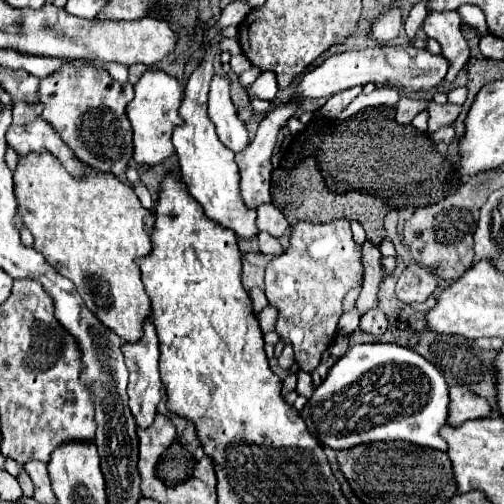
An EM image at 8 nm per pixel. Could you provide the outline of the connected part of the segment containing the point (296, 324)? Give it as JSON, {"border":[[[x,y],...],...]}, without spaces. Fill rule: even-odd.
{"border":[[[335,219],[321,225],[299,221],[291,227],[291,245],[279,257],[273,257],[265,271],[265,295],[277,309],[275,333],[295,351],[299,371],[311,373],[323,351],[331,345],[337,321],[343,313],[343,299],[363,277],[361,251],[355,249],[351,223]]]}

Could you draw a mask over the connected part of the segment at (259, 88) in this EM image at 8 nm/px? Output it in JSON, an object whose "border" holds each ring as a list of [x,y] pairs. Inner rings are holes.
{"border":[[[261,73],[257,77],[257,81],[253,85],[249,85],[249,89],[265,101],[273,101],[275,93],[277,93],[277,77],[273,73]]]}

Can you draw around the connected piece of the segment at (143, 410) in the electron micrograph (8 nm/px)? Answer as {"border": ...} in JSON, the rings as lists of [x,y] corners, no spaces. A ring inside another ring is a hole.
{"border":[[[151,319],[145,321],[143,331],[145,333],[139,339],[139,343],[125,343],[123,345],[123,355],[125,355],[127,369],[129,369],[129,385],[127,385],[129,409],[131,409],[131,415],[135,417],[137,427],[147,429],[147,427],[151,427],[151,421],[155,419],[157,403],[161,399],[161,379],[159,379],[159,341],[157,341],[157,333],[155,333]]]}

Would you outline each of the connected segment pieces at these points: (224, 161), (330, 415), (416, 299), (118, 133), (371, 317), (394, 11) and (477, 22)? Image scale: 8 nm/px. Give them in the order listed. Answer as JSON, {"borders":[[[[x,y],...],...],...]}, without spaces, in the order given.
{"borders":[[[[237,27],[221,29],[211,39],[209,47],[205,49],[203,63],[189,77],[187,87],[185,87],[185,97],[183,97],[183,103],[179,109],[179,115],[185,123],[179,129],[175,129],[173,145],[175,145],[177,157],[179,157],[179,167],[181,167],[181,175],[187,185],[187,191],[203,207],[205,215],[209,219],[213,219],[215,223],[219,223],[221,227],[235,231],[235,235],[239,239],[253,239],[259,233],[257,223],[255,223],[257,213],[255,213],[255,209],[249,209],[243,203],[243,197],[239,191],[239,169],[235,165],[235,153],[231,153],[219,141],[215,127],[213,127],[211,119],[207,117],[207,93],[209,93],[209,83],[213,79],[213,59],[219,51],[219,41],[223,37],[237,37],[237,31],[239,31]]],[[[363,343],[347,349],[347,353],[331,367],[327,379],[313,391],[301,417],[311,435],[331,449],[351,449],[363,441],[403,439],[423,447],[447,451],[445,439],[439,435],[449,415],[449,387],[433,363],[413,349],[397,343]]],[[[411,263],[409,267],[405,267],[405,271],[401,273],[399,281],[397,281],[397,297],[411,305],[411,303],[421,303],[425,301],[429,295],[433,295],[439,287],[439,279],[435,273],[431,273],[429,269]]],[[[63,65],[61,71],[41,79],[39,97],[45,105],[43,119],[59,131],[65,145],[85,165],[103,173],[125,173],[133,157],[133,129],[125,115],[125,107],[133,99],[131,83],[117,83],[105,71],[91,65]]],[[[369,309],[367,313],[363,313],[359,327],[361,327],[365,333],[381,335],[381,333],[387,331],[387,315],[385,315],[381,309]]],[[[395,3],[389,11],[381,13],[373,23],[371,27],[367,29],[367,35],[375,41],[381,41],[381,43],[387,43],[391,39],[395,39],[401,31],[401,25],[403,25],[403,17],[401,17],[401,3]]],[[[463,5],[463,7],[459,9],[459,15],[461,15],[461,19],[463,19],[467,25],[475,27],[479,35],[489,35],[489,33],[491,33],[489,27],[487,27],[487,23],[485,23],[485,15],[483,15],[483,11],[481,11],[479,7],[475,7],[475,5]]]]}

